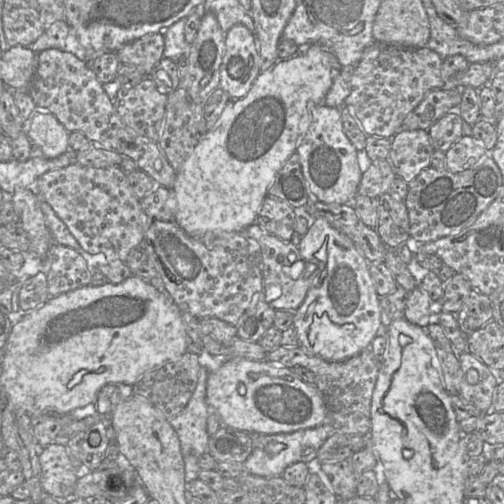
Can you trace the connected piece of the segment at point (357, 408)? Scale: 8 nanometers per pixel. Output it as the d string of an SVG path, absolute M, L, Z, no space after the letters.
M279 346L267 353L266 360L288 368L302 366L308 369L314 375L316 386L325 403L326 422L330 423L334 431L346 436L369 435L371 399L380 369L370 348L364 349L347 360L332 362L309 353L301 346Z

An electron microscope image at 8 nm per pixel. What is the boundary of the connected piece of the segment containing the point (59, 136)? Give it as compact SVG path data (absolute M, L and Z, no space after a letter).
M38 107L27 121L26 134L44 158L57 158L70 149L70 132L52 113Z

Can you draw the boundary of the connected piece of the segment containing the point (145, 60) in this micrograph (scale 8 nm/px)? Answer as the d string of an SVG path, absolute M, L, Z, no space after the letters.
M157 32L127 43L116 55L122 64L133 65L149 76L153 67L164 57L164 48L164 35Z

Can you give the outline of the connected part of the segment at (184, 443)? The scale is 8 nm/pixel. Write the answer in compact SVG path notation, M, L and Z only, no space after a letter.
M205 367L200 368L196 388L187 405L178 415L168 419L180 441L187 483L198 479L201 470L198 460L203 453L208 452L209 435L206 430L208 373Z

